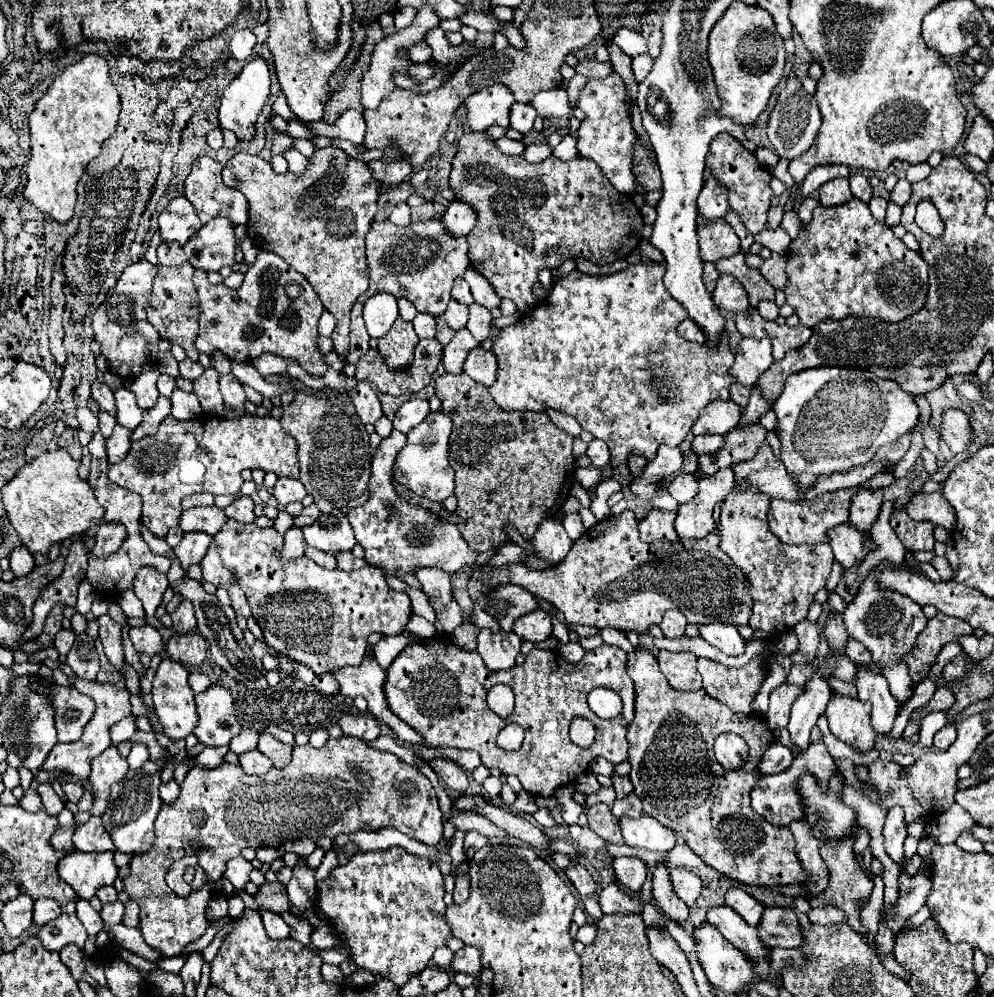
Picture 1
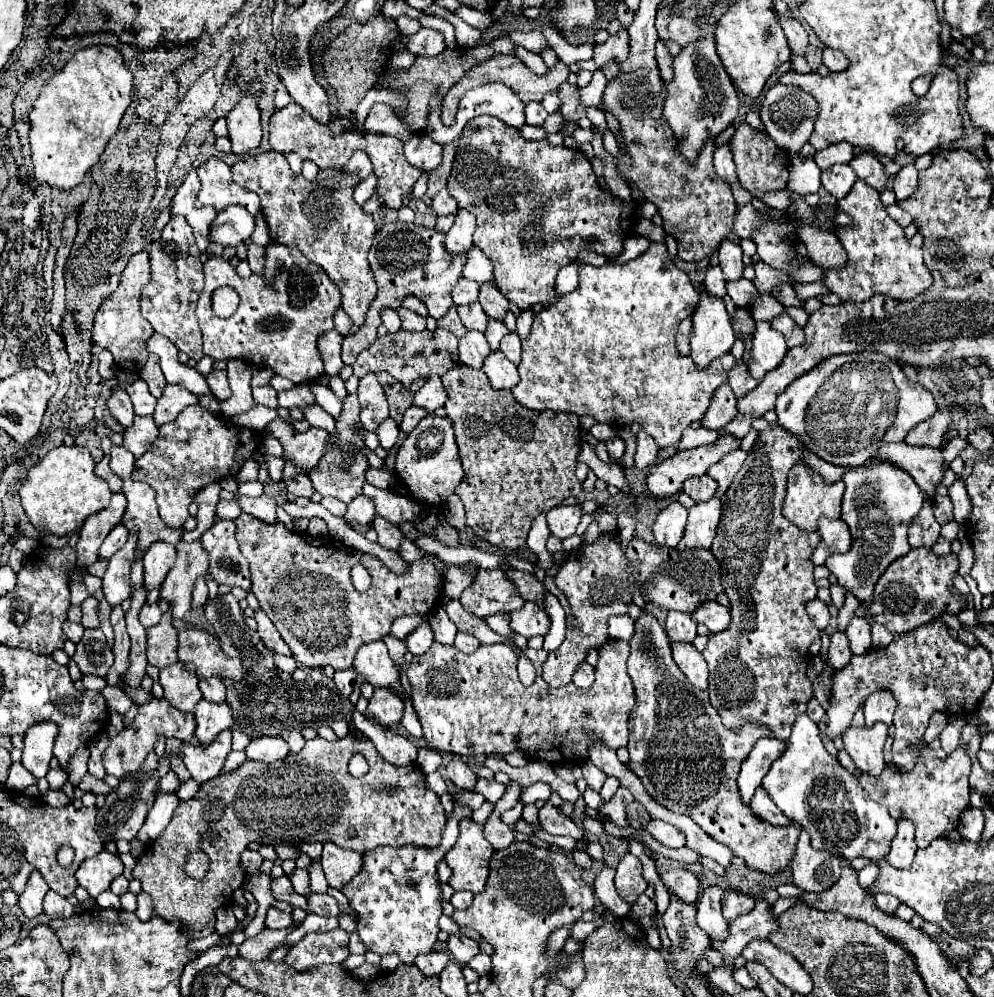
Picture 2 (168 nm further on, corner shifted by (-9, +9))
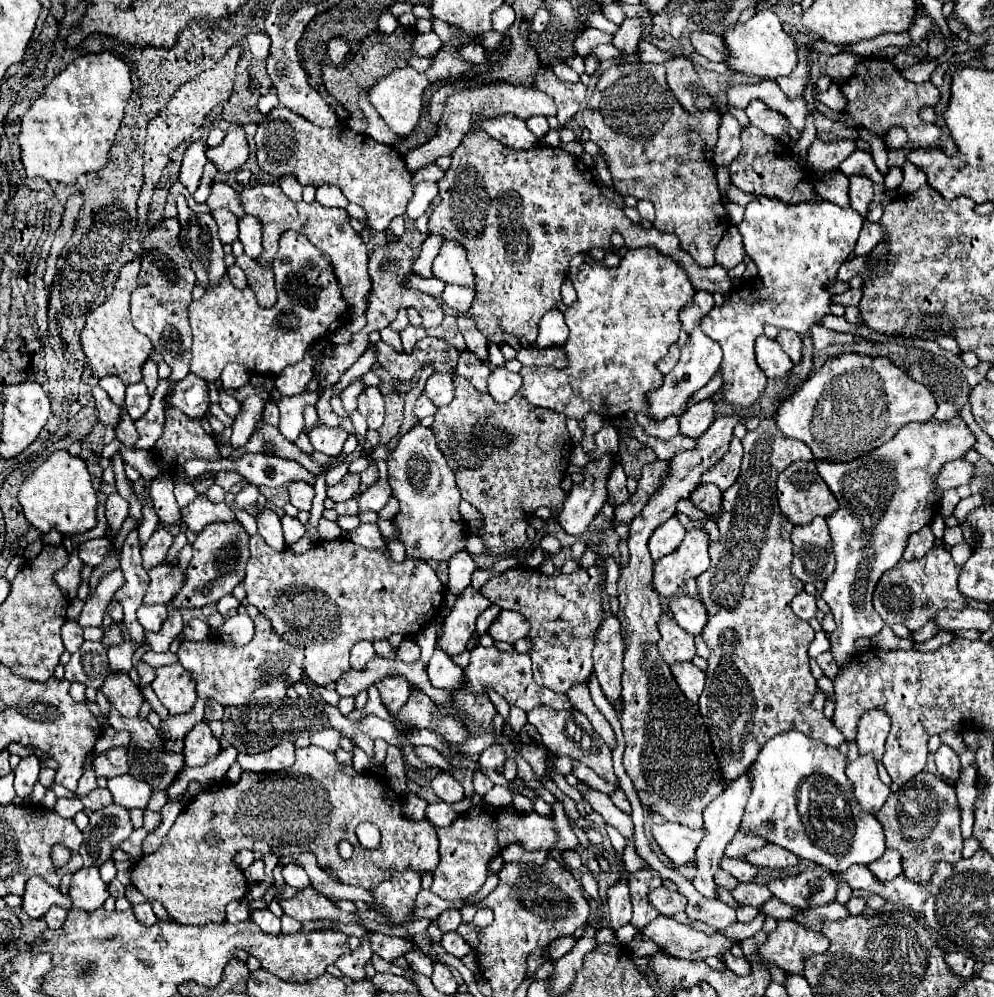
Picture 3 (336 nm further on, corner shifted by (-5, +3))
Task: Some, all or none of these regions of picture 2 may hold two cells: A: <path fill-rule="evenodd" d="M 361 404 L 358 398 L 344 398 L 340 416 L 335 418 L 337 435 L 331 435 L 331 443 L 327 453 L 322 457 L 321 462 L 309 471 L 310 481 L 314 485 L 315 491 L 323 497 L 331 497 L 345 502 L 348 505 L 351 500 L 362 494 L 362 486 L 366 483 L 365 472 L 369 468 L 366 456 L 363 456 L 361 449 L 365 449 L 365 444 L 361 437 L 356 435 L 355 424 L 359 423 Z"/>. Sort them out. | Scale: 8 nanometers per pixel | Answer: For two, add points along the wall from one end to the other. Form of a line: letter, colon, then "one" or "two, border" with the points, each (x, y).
A: one

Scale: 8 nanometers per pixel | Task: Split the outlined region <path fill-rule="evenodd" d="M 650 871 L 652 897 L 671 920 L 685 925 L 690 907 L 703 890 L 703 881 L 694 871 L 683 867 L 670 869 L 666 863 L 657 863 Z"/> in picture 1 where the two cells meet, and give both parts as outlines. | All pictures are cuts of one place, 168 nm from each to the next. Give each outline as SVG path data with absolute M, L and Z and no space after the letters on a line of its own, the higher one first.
M657 863L650 871L652 871L652 897L671 920L685 925L690 908L673 890L670 867L666 863Z
M674 867L670 869L670 877L675 894L678 895L689 908L693 906L704 886L699 875L683 867Z

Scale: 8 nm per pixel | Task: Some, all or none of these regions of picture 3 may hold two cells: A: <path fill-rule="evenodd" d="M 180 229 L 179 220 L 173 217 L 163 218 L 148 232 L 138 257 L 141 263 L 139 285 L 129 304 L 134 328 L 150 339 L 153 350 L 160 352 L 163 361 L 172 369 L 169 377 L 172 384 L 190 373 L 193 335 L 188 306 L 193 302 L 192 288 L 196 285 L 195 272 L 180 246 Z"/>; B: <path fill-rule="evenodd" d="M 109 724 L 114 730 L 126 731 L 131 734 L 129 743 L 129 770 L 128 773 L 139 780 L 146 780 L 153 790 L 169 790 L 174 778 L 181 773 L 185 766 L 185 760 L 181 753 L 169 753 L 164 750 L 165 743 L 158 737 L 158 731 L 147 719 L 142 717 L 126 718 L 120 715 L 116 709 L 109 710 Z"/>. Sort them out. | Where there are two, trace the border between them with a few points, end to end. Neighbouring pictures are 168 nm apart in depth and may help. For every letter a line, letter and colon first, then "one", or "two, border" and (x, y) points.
A: one
B: one

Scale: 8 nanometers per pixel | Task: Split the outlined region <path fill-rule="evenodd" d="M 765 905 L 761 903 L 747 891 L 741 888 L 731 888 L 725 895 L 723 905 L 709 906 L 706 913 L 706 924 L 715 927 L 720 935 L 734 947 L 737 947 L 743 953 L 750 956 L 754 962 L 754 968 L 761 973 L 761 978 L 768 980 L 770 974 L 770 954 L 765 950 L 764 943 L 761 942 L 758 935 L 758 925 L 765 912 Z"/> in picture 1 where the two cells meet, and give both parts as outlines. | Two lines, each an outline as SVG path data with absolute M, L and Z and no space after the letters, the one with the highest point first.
M731 888L727 891L724 905L733 908L736 913L739 913L746 920L748 925L756 928L758 928L763 912L766 909L761 901L755 899L741 888Z
M728 905L709 906L706 924L715 927L720 935L734 947L750 956L754 968L761 973L761 978L768 980L770 974L770 954L758 935L758 928L751 927L746 920Z

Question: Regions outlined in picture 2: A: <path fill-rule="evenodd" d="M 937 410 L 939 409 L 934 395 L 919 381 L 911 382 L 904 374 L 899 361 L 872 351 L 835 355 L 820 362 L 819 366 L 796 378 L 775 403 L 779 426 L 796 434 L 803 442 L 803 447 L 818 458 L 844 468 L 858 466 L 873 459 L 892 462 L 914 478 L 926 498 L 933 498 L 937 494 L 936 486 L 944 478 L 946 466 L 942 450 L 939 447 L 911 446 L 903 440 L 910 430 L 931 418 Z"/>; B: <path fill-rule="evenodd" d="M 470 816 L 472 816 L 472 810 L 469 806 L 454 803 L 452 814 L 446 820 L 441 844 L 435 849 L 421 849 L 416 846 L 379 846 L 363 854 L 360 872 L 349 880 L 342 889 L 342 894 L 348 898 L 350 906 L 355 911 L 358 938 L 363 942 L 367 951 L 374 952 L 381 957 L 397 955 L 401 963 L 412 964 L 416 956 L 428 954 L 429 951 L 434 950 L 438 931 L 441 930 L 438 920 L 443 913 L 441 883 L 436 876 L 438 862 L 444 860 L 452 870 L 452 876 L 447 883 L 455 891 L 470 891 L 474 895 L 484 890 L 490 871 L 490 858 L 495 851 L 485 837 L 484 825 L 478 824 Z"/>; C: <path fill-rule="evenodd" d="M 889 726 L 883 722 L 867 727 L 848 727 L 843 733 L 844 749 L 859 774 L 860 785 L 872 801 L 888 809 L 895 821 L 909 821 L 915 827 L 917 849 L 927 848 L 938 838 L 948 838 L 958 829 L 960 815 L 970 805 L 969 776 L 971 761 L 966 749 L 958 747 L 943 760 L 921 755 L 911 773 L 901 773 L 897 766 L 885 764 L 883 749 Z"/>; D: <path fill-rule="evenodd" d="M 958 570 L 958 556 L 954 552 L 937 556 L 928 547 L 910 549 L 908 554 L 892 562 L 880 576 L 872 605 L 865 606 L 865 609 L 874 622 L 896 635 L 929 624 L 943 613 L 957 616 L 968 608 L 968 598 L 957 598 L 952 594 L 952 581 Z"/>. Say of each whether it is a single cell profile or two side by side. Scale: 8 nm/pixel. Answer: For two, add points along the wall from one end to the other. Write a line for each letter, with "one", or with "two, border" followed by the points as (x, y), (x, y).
A: two, border (903, 441), (883, 444), (870, 457), (871, 459)
B: two, border (469, 818), (465, 817), (458, 824), (457, 838), (443, 856), (443, 859)
C: two, border (886, 765), (880, 776), (874, 777), (867, 773), (859, 774)
D: one

